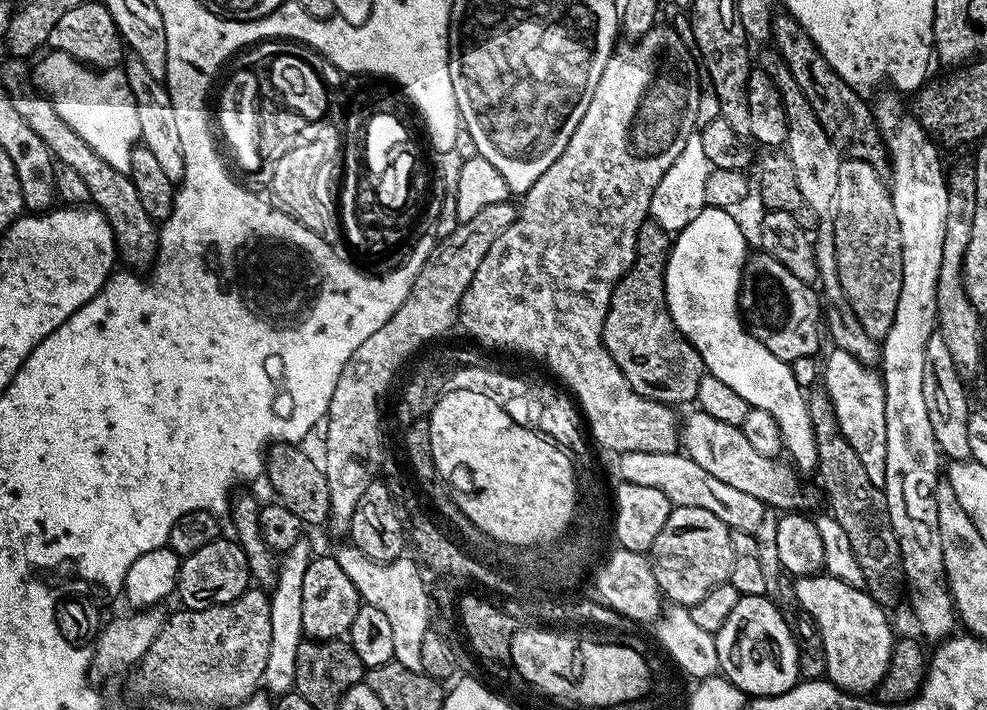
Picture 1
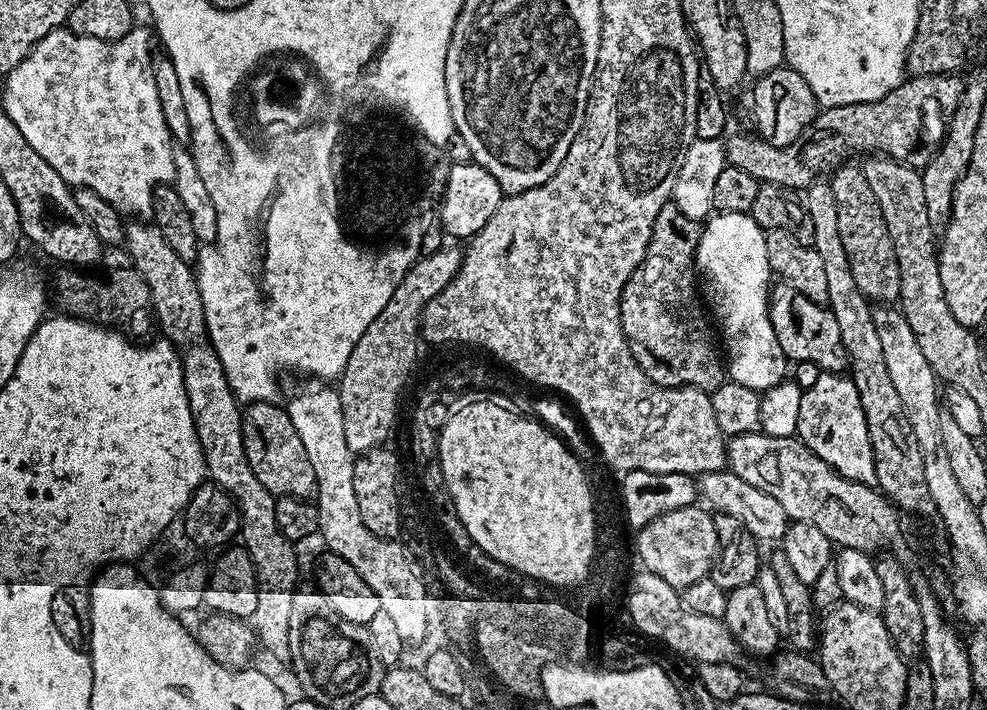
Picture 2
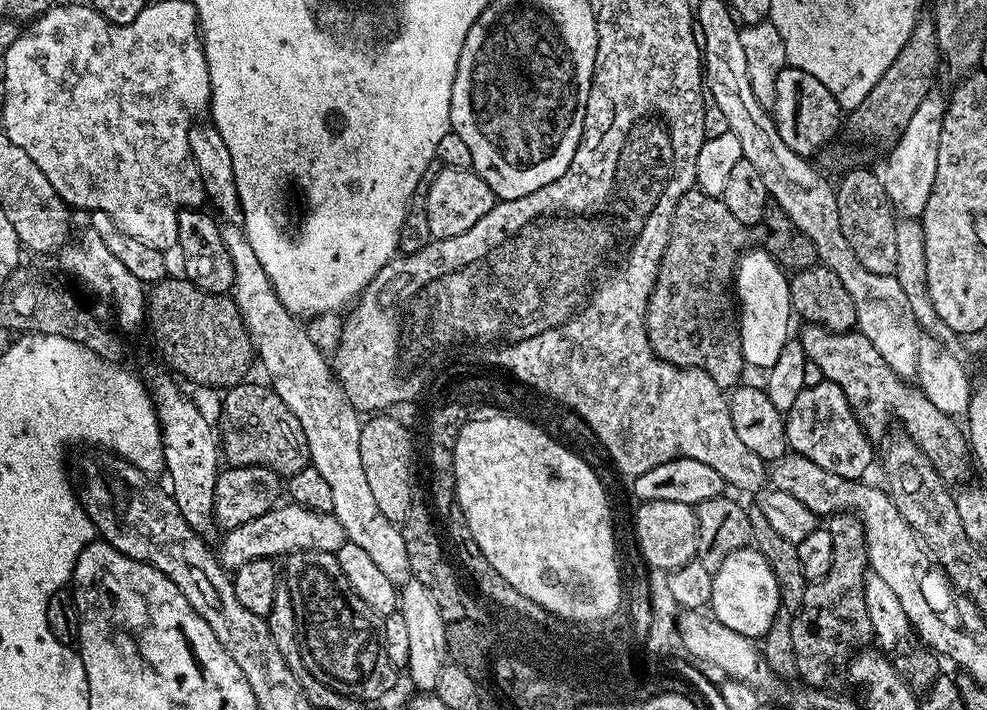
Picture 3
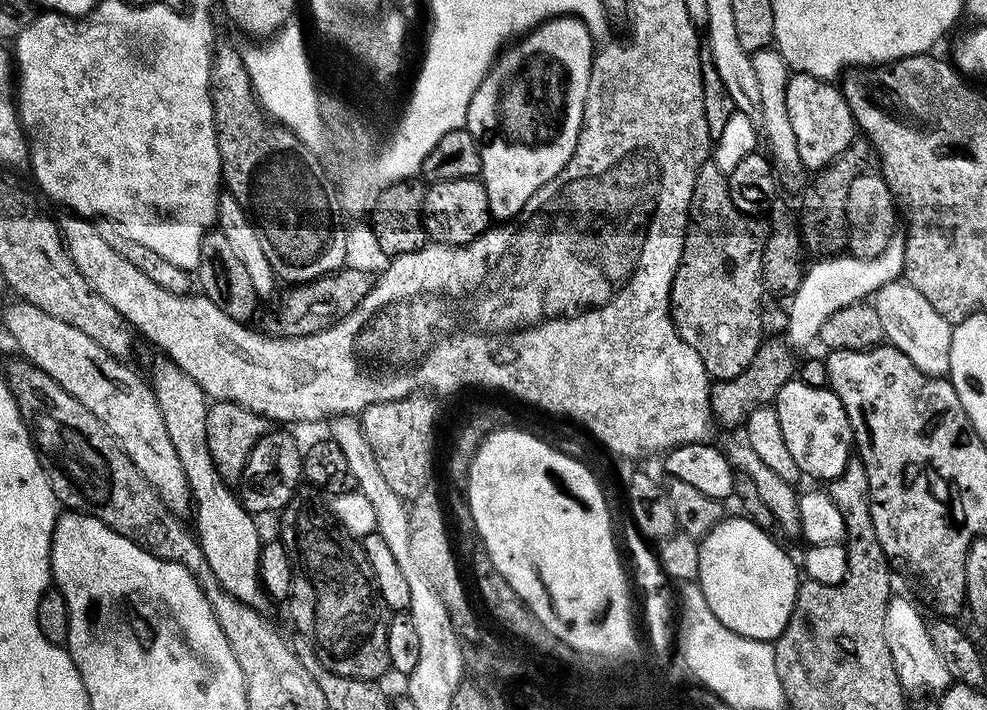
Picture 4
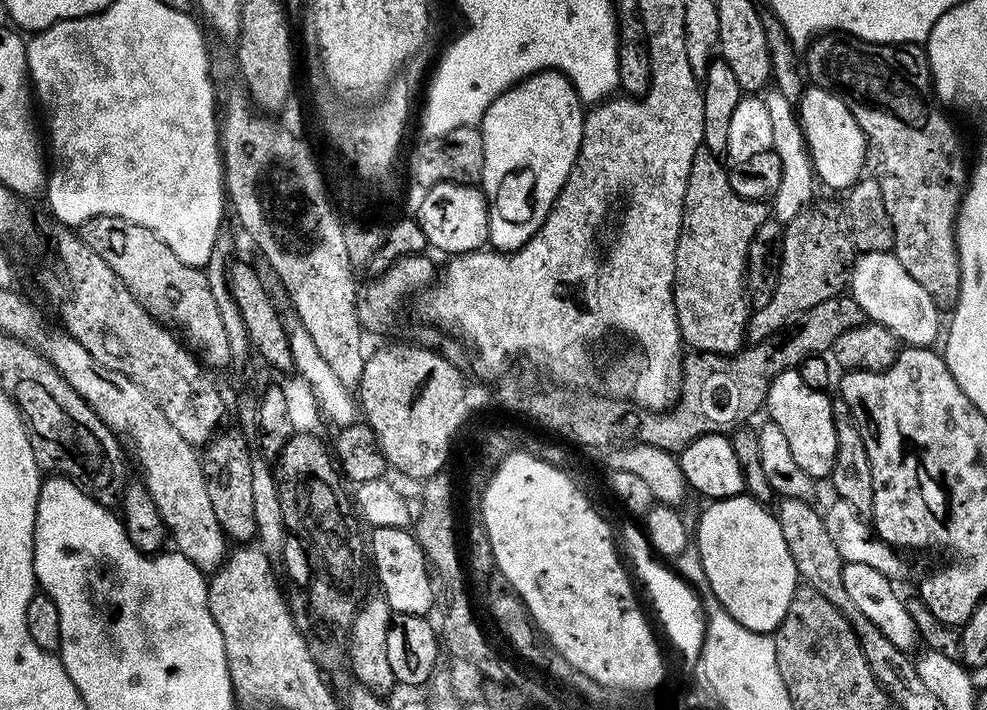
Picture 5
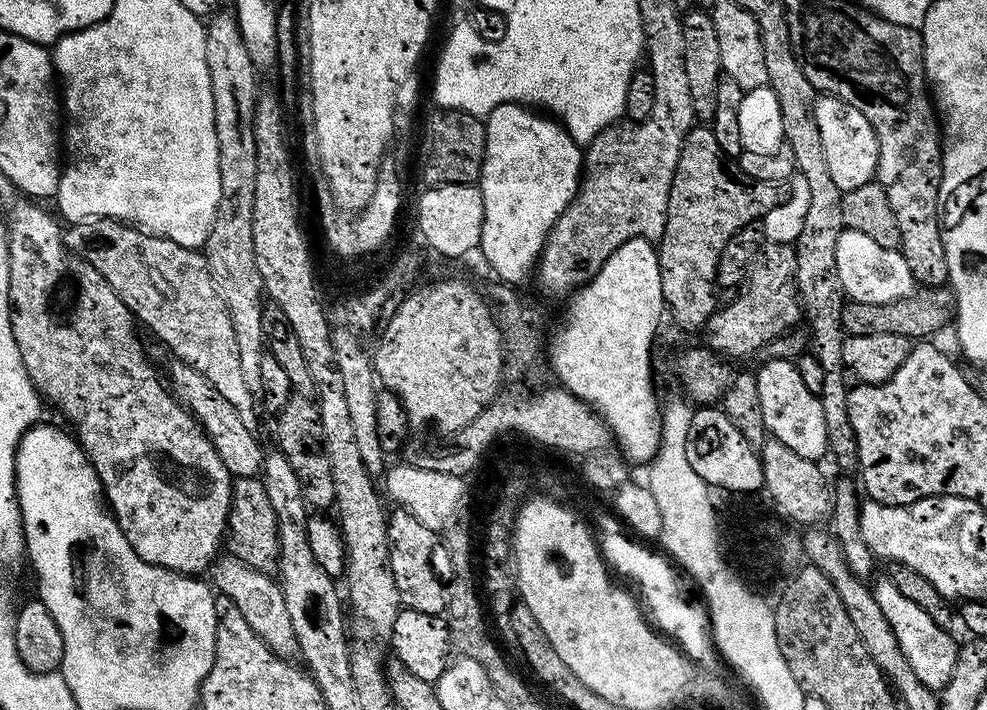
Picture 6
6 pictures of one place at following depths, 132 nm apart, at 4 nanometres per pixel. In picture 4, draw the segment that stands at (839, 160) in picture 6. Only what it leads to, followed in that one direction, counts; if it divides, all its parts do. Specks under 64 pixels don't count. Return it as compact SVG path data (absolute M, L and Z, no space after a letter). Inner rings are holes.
M792 72L789 75L786 86L786 111L790 114L794 139L798 142L798 158L805 169L807 167L808 170L825 168L830 161L838 158L838 154L842 154L842 150L846 150L846 146L850 146L853 140L857 139L856 120L852 116L852 111L846 102L843 91L835 83L822 78L814 78L814 74Z

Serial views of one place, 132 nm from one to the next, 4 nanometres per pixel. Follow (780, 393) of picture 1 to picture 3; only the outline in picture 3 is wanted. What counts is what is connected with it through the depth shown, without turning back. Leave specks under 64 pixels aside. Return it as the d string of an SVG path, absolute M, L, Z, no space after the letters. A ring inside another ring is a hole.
M767 250L752 251L745 251L736 266L734 296L738 301L738 323L745 365L749 369L767 370L778 362L778 354L782 354L782 346L790 338L788 323L794 320L792 295L785 269Z

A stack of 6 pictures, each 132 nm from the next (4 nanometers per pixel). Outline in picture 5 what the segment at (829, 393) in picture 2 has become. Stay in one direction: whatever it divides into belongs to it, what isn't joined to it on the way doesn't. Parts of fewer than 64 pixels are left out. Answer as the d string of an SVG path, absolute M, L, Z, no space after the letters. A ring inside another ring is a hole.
M799 371L783 372L774 378L768 388L767 419L786 434L786 442L794 454L794 462L812 476L813 481L831 477L838 450L838 434L834 434L832 417L833 397L827 391L811 389L800 377Z

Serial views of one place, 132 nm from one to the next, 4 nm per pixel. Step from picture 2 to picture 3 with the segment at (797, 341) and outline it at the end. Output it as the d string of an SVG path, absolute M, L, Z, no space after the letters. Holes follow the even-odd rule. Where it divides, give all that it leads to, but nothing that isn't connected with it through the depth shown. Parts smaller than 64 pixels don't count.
M805 323L803 327L798 333L798 339L804 356L822 370L825 380L829 380L842 390L842 394L846 394L846 402L850 402L852 413L856 415L857 422L869 440L880 442L885 439L889 431L889 412L894 419L900 420L899 427L904 435L924 451L926 458L930 458L941 476L948 478L951 477L951 472L964 472L968 464L970 468L970 445L965 429L961 425L959 428L956 425L959 423L953 417L938 410L938 406L934 406L934 402L930 402L930 398L926 398L919 387L894 374L894 370L890 370L890 366L886 364L886 358L882 358L882 354L874 350L870 338L866 338L858 330L831 332L810 323Z

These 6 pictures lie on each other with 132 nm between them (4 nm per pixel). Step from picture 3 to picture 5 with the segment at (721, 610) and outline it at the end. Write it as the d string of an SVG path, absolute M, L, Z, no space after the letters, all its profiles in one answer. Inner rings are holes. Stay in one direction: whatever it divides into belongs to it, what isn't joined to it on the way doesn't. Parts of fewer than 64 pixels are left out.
M743 492L730 498L714 500L706 504L698 524L694 526L694 546L703 564L710 588L721 606L740 625L756 633L775 633L785 618L790 602L800 584L797 566L790 555L789 546L782 535L781 524L775 513L761 501Z

